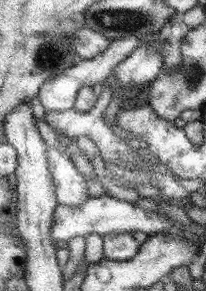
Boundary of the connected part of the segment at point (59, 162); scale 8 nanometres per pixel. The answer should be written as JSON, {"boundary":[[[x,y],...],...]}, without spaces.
{"boundary":[[[47,145],[49,168],[55,182],[55,193],[61,205],[80,206],[89,197],[88,182],[70,158]]]}

